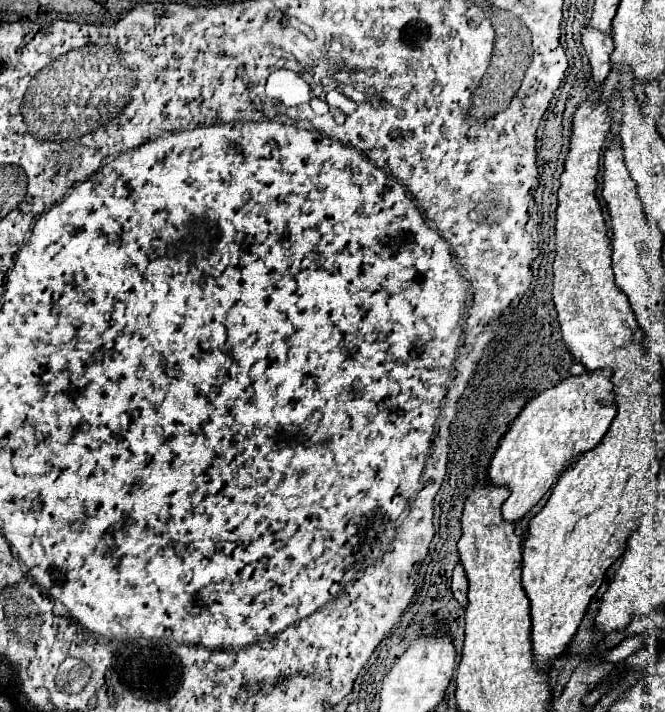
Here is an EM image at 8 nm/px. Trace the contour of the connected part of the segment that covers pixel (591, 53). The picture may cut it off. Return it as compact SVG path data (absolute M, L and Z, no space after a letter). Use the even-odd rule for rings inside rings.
M585 26L583 28L583 46L591 64L591 72L595 82L603 84L605 78L611 72L611 52L613 52L613 40L611 36L603 34L603 32L595 32L595 28Z

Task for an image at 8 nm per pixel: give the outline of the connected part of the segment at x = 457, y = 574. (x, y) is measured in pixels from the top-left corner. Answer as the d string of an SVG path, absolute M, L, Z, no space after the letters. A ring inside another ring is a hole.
M457 564L455 570L453 570L453 584L451 584L451 588L453 588L455 600L465 608L467 606L467 576L465 576L465 570L463 570L461 564Z

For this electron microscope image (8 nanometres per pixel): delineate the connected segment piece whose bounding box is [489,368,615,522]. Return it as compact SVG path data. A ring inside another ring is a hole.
M609 368L569 376L531 398L513 420L489 466L489 482L511 490L511 496L503 504L503 516L509 522L523 518L545 496L571 458L581 456L601 442L615 418L613 384L609 376Z

